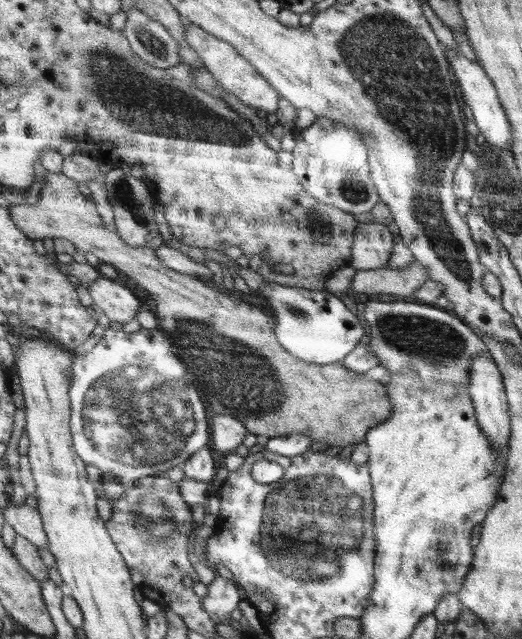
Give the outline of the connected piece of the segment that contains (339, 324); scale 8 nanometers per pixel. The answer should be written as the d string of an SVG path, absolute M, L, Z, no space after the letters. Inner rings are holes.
M269 283L256 292L269 302L273 310L272 325L277 342L300 361L311 365L341 362L363 338L365 330L356 315L338 296L326 289L315 291Z

